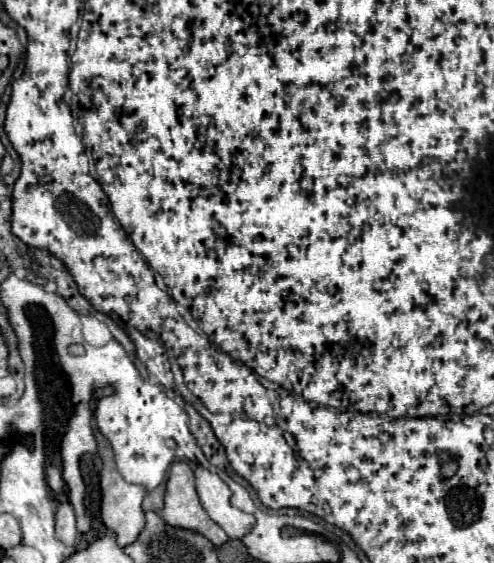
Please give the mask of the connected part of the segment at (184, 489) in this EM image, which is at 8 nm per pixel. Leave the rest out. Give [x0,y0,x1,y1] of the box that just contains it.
[162,461,228,547]

